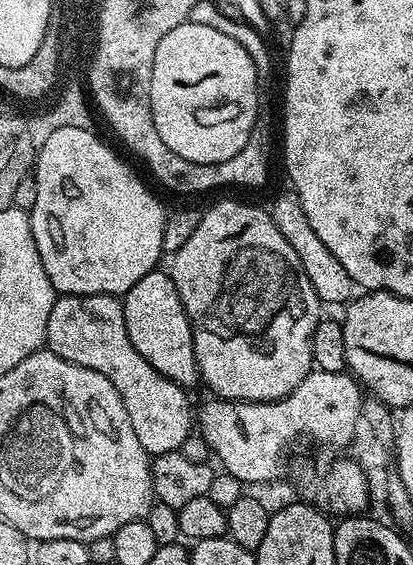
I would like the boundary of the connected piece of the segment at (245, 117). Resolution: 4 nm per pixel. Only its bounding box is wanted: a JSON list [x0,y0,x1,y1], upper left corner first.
[149,23,260,165]

